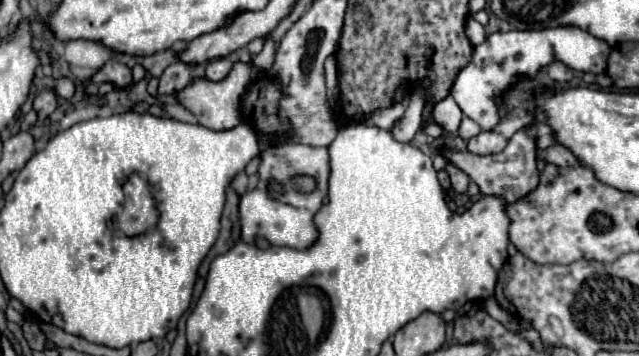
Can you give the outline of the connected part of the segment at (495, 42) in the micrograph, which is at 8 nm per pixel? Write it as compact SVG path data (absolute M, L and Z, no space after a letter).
M554 27L540 31L508 31L492 33L482 45L474 47L472 61L458 73L452 85L452 97L466 117L476 121L484 131L492 131L500 121L498 99L516 85L518 77L534 77L540 67L546 67L554 59L562 61L574 71L582 73L604 73L610 55L610 45L580 27Z

